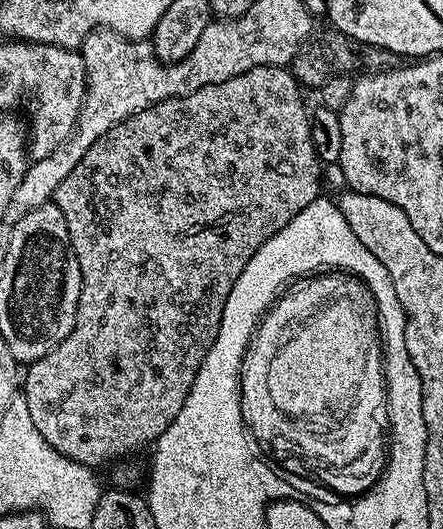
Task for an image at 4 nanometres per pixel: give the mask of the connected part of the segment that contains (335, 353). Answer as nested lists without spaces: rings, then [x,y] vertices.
[[[330,270],[325,274],[314,274],[309,278],[299,279],[293,287],[279,295],[278,299],[270,305],[270,311],[262,317],[254,339],[250,341],[246,359],[242,361],[240,391],[242,417],[245,418],[246,427],[250,428],[253,436],[256,434],[262,436],[288,434],[290,420],[292,422],[294,420],[318,420],[318,416],[312,416],[312,414],[336,414],[336,416],[376,414],[382,418],[382,412],[386,409],[386,378],[382,367],[382,337],[378,331],[378,304],[374,301],[374,295],[368,291],[366,285],[357,276],[349,275],[341,270]]]

